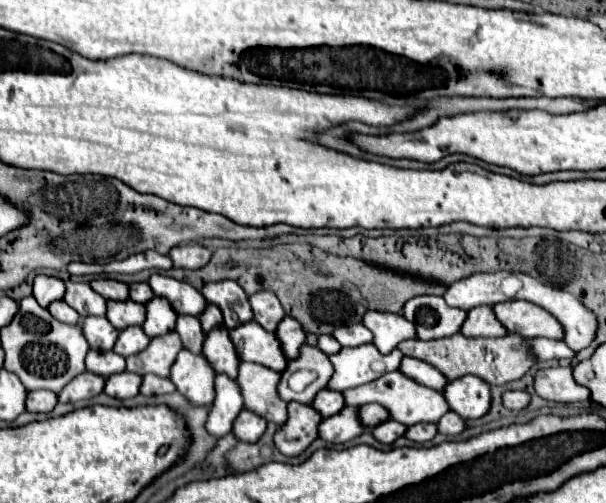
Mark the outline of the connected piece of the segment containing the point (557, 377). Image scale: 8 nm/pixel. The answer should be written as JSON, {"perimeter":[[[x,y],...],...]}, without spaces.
{"perimeter":[[[572,367],[540,369],[534,377],[534,389],[542,399],[558,403],[576,403],[590,397],[586,387],[576,385],[572,377]]]}

